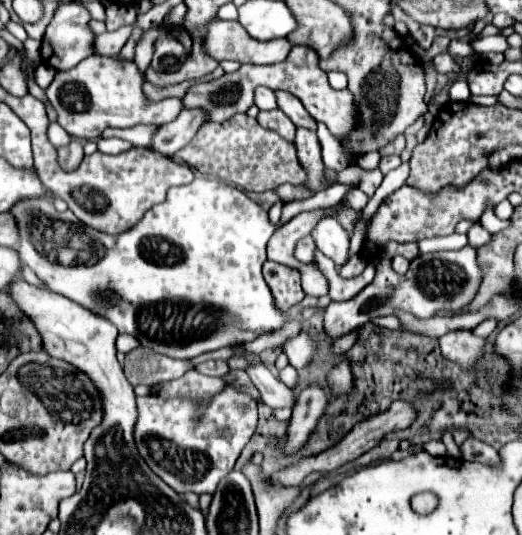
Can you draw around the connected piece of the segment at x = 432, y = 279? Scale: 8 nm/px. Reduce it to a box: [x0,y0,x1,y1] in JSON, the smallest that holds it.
[325,246,483,336]

